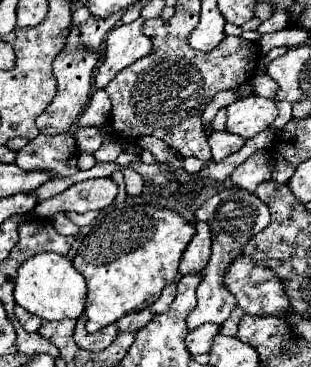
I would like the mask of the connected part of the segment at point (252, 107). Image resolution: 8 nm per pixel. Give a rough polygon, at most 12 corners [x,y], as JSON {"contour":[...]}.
{"contour":[[250,94],[226,108],[226,130],[252,138],[276,118],[276,102]]}

